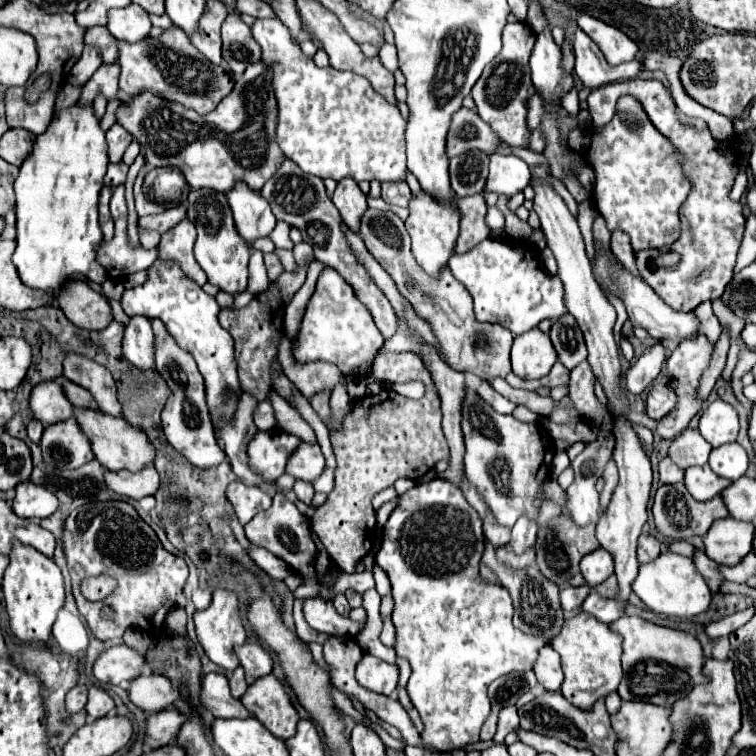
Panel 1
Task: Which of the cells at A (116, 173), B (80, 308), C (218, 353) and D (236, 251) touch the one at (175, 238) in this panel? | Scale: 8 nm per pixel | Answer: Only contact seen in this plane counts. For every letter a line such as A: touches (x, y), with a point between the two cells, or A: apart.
A: apart
B: apart
C: touches (181, 269)
D: touches (193, 246)

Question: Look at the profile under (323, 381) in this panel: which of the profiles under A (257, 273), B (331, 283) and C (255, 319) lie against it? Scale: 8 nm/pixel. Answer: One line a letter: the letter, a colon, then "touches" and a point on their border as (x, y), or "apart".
A: apart
B: touches (316, 361)
C: touches (278, 346)

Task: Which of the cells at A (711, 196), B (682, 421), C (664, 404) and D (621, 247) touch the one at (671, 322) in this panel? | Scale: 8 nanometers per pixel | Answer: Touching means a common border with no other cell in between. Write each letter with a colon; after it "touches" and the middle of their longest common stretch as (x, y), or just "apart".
A: touches (662, 299)
B: touches (689, 337)
C: apart
D: touches (622, 264)

